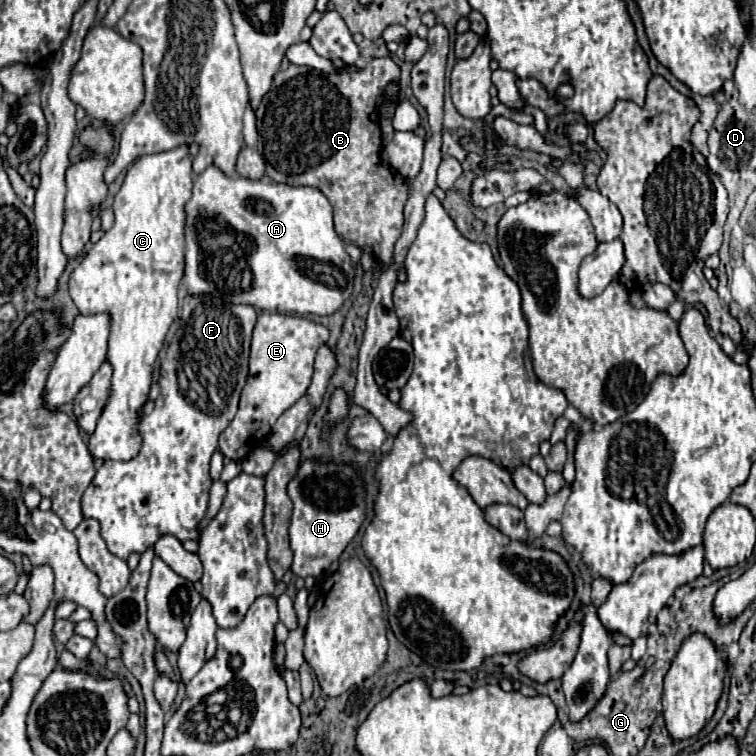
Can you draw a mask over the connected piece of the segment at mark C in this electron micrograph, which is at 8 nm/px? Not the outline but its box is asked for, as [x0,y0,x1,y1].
[70,144,192,460]

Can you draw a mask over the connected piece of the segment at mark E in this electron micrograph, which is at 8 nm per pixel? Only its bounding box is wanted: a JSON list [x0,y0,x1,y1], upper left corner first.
[220,312,330,462]

